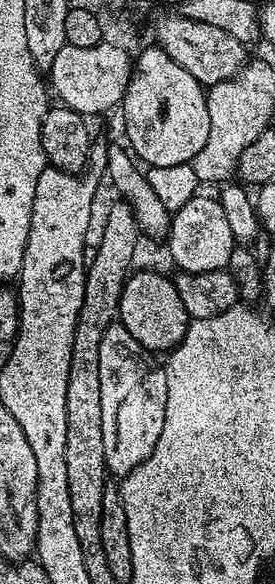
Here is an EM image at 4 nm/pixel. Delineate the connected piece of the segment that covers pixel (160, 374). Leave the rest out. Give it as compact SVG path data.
M115 321L100 341L100 425L104 425L104 461L111 476L124 477L136 469L156 449L160 432L164 429L164 413L168 409L168 377L166 368L157 363L155 356L146 350L120 321Z

